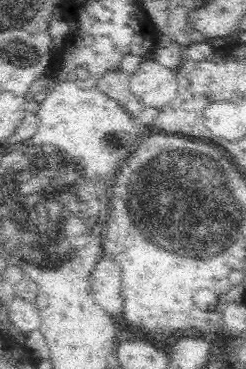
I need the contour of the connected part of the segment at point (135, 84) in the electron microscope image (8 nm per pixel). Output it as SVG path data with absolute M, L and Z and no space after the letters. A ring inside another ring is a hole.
M157 60L141 62L136 73L129 75L129 88L133 95L144 107L156 107L162 109L177 97L179 83L176 79L176 71L162 66Z

